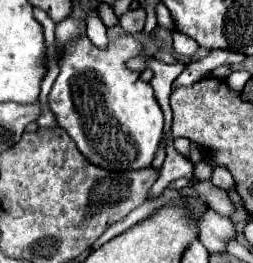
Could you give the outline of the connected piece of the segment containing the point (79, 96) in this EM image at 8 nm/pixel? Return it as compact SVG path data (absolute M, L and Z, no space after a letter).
M79 18L61 20L55 26L55 40L61 46L61 72L49 92L49 108L59 126L95 166L107 170L151 166L163 136L163 110L151 84L141 80L141 72L127 68L127 62L143 52L143 44L135 36L123 34L109 40L107 48L97 48L87 36L85 22Z

